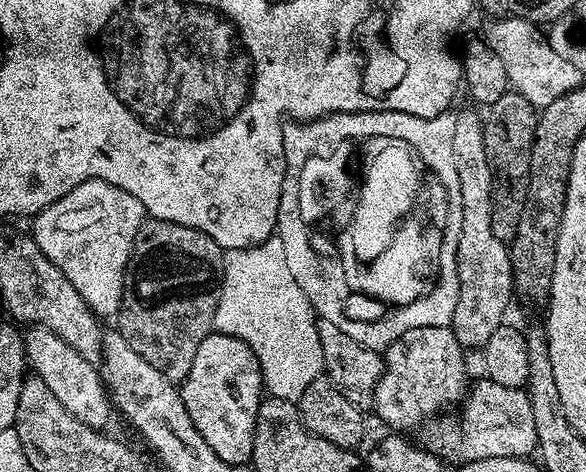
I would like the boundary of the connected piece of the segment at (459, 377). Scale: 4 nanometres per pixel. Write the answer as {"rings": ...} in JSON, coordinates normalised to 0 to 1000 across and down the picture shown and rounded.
{"rings":[[[770,689],[701,695],[684,716],[672,718],[652,750],[655,786],[638,831],[638,877],[669,903],[662,907],[671,913],[696,915],[701,903],[715,905],[732,892],[756,852],[783,854],[802,809],[792,750],[794,735],[785,731]]]}

